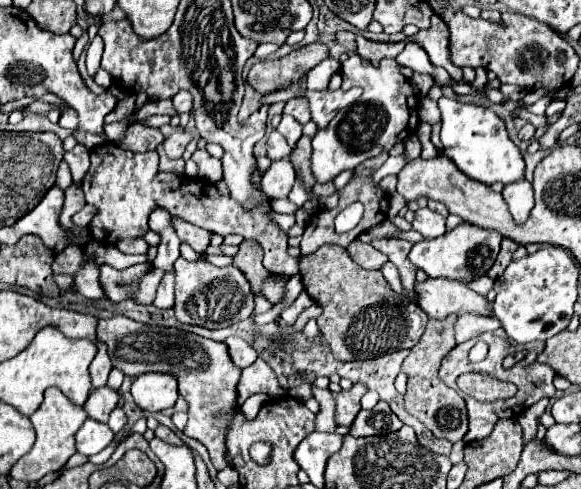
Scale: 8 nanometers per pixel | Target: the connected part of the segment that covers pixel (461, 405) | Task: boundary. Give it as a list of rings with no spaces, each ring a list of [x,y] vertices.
[[[458,314],[456,316],[446,316],[444,320],[434,320],[432,318],[428,322],[426,332],[422,334],[420,342],[410,350],[408,358],[402,364],[402,370],[408,374],[408,390],[404,394],[404,406],[406,406],[406,410],[412,416],[416,416],[426,428],[430,428],[436,438],[446,438],[450,442],[462,440],[464,434],[468,432],[466,402],[462,400],[462,396],[456,390],[448,388],[438,378],[440,362],[456,346],[456,340],[454,340],[456,318],[458,318]]]

